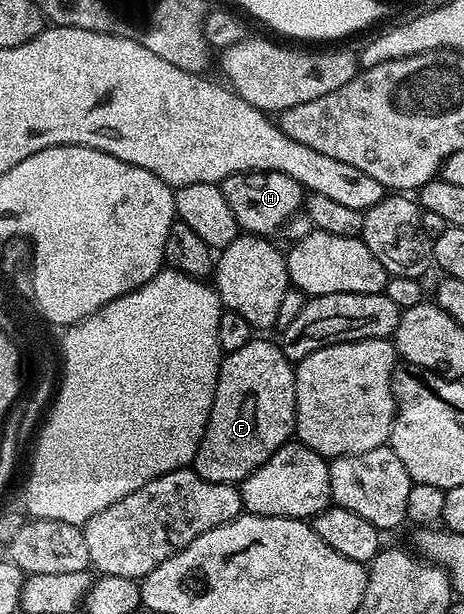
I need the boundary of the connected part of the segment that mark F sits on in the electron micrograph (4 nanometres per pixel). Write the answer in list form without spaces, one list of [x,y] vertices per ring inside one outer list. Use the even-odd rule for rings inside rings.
[[[253,336],[238,352],[224,354],[216,381],[208,427],[191,469],[202,480],[238,484],[254,468],[266,464],[296,428],[296,371],[275,341]]]

